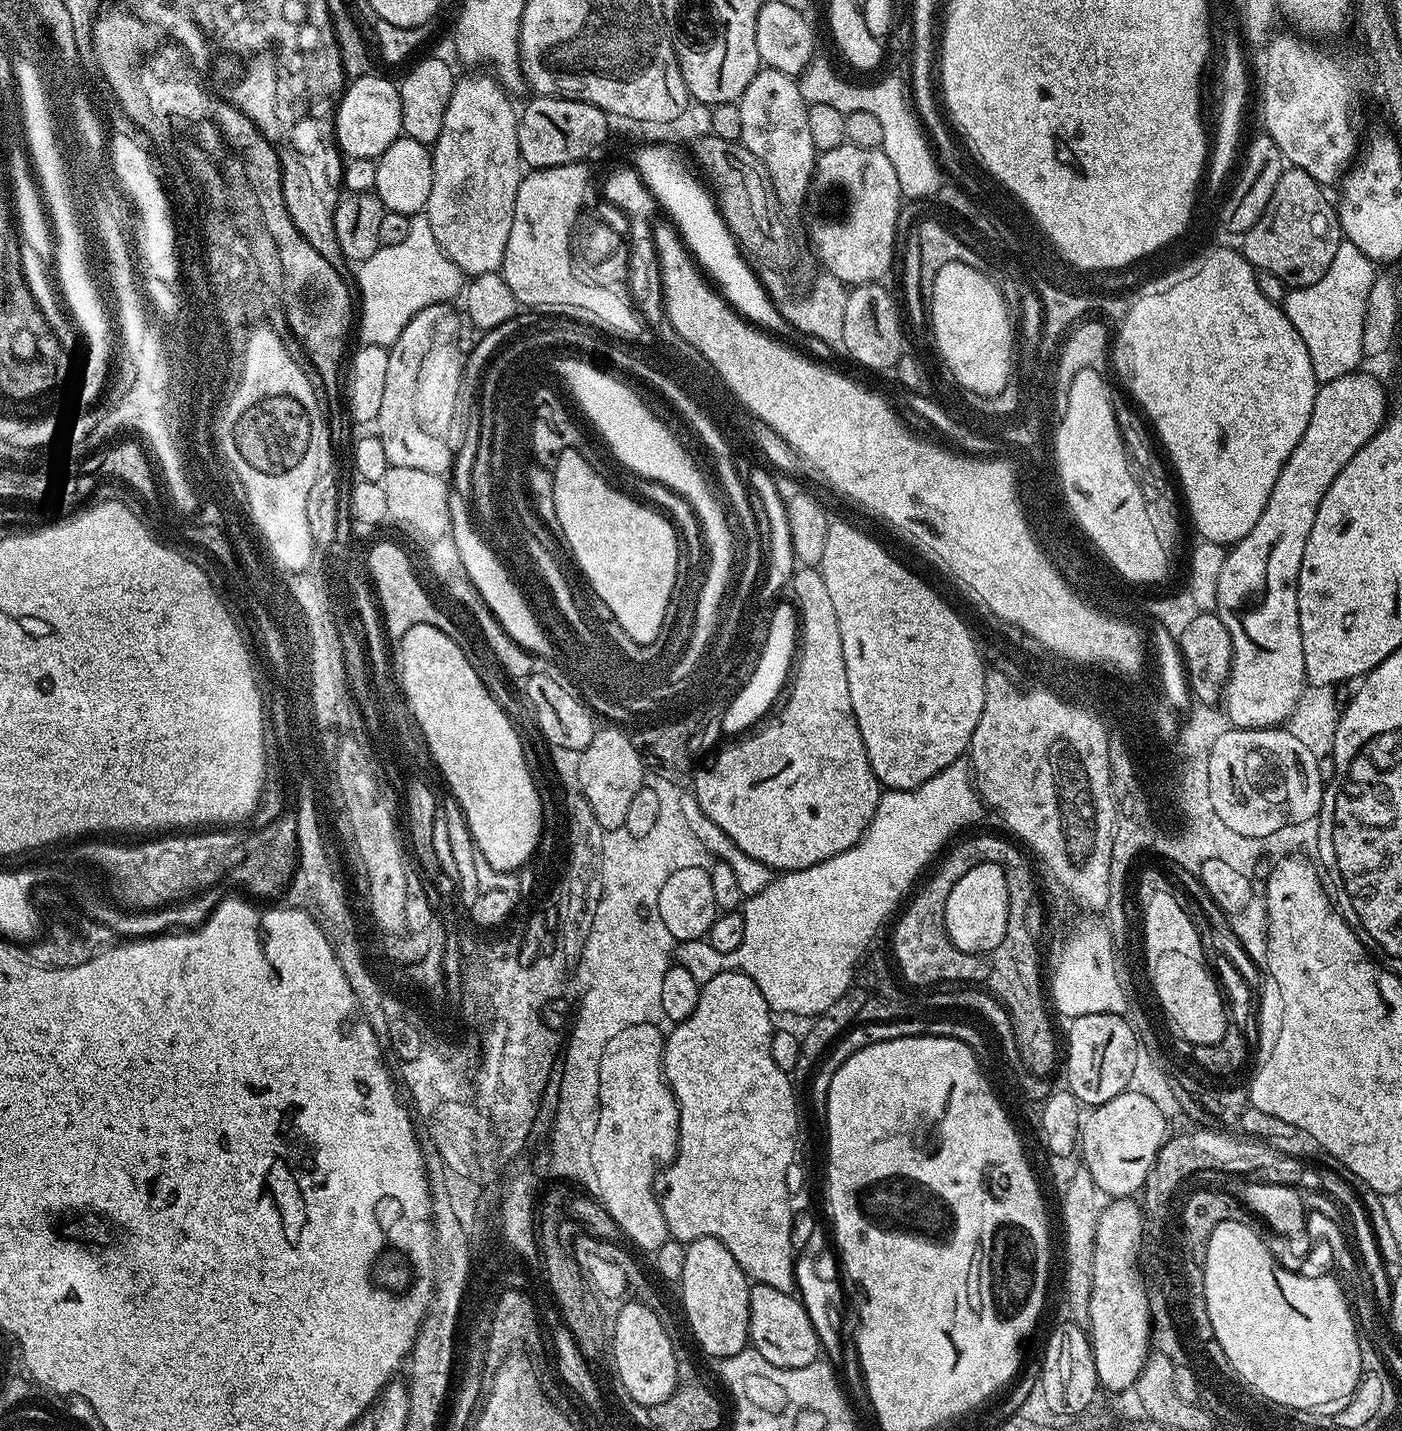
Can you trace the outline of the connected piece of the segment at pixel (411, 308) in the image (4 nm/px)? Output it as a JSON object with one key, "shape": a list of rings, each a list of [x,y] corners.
{"shape":[[[424,214],[412,217],[412,229],[407,238],[398,242],[398,246],[382,246],[370,258],[359,261],[356,272],[356,284],[364,295],[364,305],[358,308],[358,332],[360,328],[361,345],[383,344],[390,346],[402,334],[404,327],[416,314],[427,307],[447,305],[462,292],[462,273],[459,266],[446,255],[431,233],[431,224]]]}

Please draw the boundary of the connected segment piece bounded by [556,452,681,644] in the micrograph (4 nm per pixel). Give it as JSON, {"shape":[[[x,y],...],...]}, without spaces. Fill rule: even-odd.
{"shape":[[[568,452],[560,460],[556,479],[556,507],[563,525],[558,532],[566,541],[568,551],[572,553],[575,567],[580,567],[581,574],[596,591],[595,599],[605,605],[607,613],[614,616],[618,626],[622,626],[622,630],[630,634],[634,642],[649,644],[654,642],[654,638],[658,638],[663,626],[670,594],[681,567],[676,528],[662,513],[639,504],[634,497],[619,492],[614,483],[593,475],[591,467],[592,465],[584,464],[579,456],[573,455],[573,452]]]}

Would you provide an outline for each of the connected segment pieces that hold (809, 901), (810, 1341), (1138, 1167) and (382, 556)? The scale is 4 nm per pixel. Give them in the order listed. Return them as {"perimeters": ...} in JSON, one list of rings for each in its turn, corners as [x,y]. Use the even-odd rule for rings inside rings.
{"perimeters":[[[[957,762],[946,766],[941,772],[934,774],[926,782],[919,784],[917,788],[894,788],[885,791],[878,802],[876,813],[870,822],[868,831],[865,832],[864,839],[861,840],[860,843],[853,846],[850,850],[838,854],[834,858],[823,860],[820,864],[815,864],[809,868],[803,868],[797,872],[783,873],[779,878],[773,879],[771,883],[766,885],[760,892],[754,893],[754,895],[747,897],[747,899],[743,901],[744,937],[733,952],[715,952],[708,944],[707,939],[704,938],[685,940],[678,948],[679,963],[686,970],[690,970],[690,974],[694,974],[694,978],[701,982],[714,978],[719,972],[744,972],[755,982],[758,986],[758,990],[762,990],[762,998],[766,998],[768,1007],[771,1008],[773,1012],[794,1011],[809,1014],[812,1017],[818,1016],[830,1006],[834,1006],[834,1002],[838,1002],[838,998],[842,998],[842,994],[853,987],[856,964],[860,960],[860,957],[864,955],[869,945],[871,945],[868,943],[875,938],[876,931],[883,926],[884,919],[886,919],[892,911],[895,913],[897,909],[901,907],[902,901],[913,891],[912,883],[914,883],[916,879],[919,881],[921,877],[925,875],[924,867],[926,867],[932,859],[935,861],[937,857],[949,847],[948,839],[950,839],[955,832],[962,831],[967,824],[972,824],[979,818],[980,806],[982,808],[982,800],[978,795],[978,788],[974,783],[973,773],[970,771],[969,765],[964,762]]],[[[753,1283],[749,1287],[748,1293],[750,1294],[748,1335],[751,1347],[755,1348],[758,1354],[762,1354],[762,1358],[766,1358],[766,1362],[774,1362],[774,1366],[779,1368],[801,1368],[802,1366],[810,1366],[817,1363],[818,1357],[822,1352],[820,1339],[816,1337],[814,1326],[810,1322],[804,1305],[800,1303],[799,1299],[787,1292],[774,1290],[772,1286],[758,1283]]],[[[1131,1090],[1118,1093],[1114,1098],[1110,1098],[1110,1102],[1095,1105],[1089,1112],[1092,1113],[1083,1117],[1078,1145],[1079,1151],[1084,1151],[1083,1167],[1088,1170],[1090,1178],[1105,1197],[1128,1198],[1139,1193],[1149,1170],[1154,1166],[1157,1154],[1160,1153],[1160,1147],[1164,1145],[1169,1121],[1150,1098]]],[[[380,540],[373,543],[372,547],[376,549],[376,558],[374,558],[374,570],[372,570],[372,573],[374,574],[374,578],[376,578],[376,584],[378,584],[374,590],[380,590],[379,596],[382,596],[382,602],[384,602],[384,609],[380,613],[385,614],[386,618],[388,618],[382,624],[385,637],[391,643],[399,643],[409,630],[412,622],[430,620],[435,625],[435,629],[442,630],[452,641],[461,643],[463,639],[459,628],[444,611],[432,604],[432,600],[420,584],[407,554],[392,542],[383,542]]]]}

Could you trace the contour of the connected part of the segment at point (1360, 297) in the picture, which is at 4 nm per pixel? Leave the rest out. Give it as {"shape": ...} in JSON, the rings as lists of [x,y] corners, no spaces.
{"shape":[[[1342,242],[1330,270],[1322,278],[1318,278],[1318,282],[1305,288],[1292,288],[1289,291],[1289,296],[1282,300],[1284,313],[1290,318],[1290,322],[1296,327],[1298,334],[1304,339],[1310,350],[1310,358],[1317,381],[1327,382],[1334,378],[1340,378],[1345,376],[1347,372],[1357,371],[1361,367],[1360,360],[1365,359],[1364,319],[1368,309],[1368,299],[1378,281],[1376,268],[1377,265],[1374,261],[1358,246]]]}

